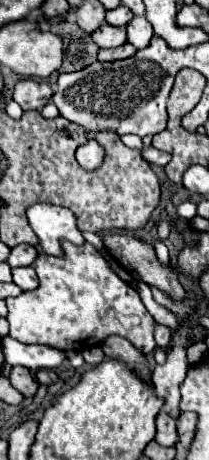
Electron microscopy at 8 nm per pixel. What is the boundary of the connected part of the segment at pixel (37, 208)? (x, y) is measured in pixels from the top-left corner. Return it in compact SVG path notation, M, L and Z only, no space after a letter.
M35 203L27 209L27 219L39 237L39 245L45 253L61 257L61 241L71 241L73 245L83 245L85 239L77 227L73 211L67 207L57 207L49 203Z

